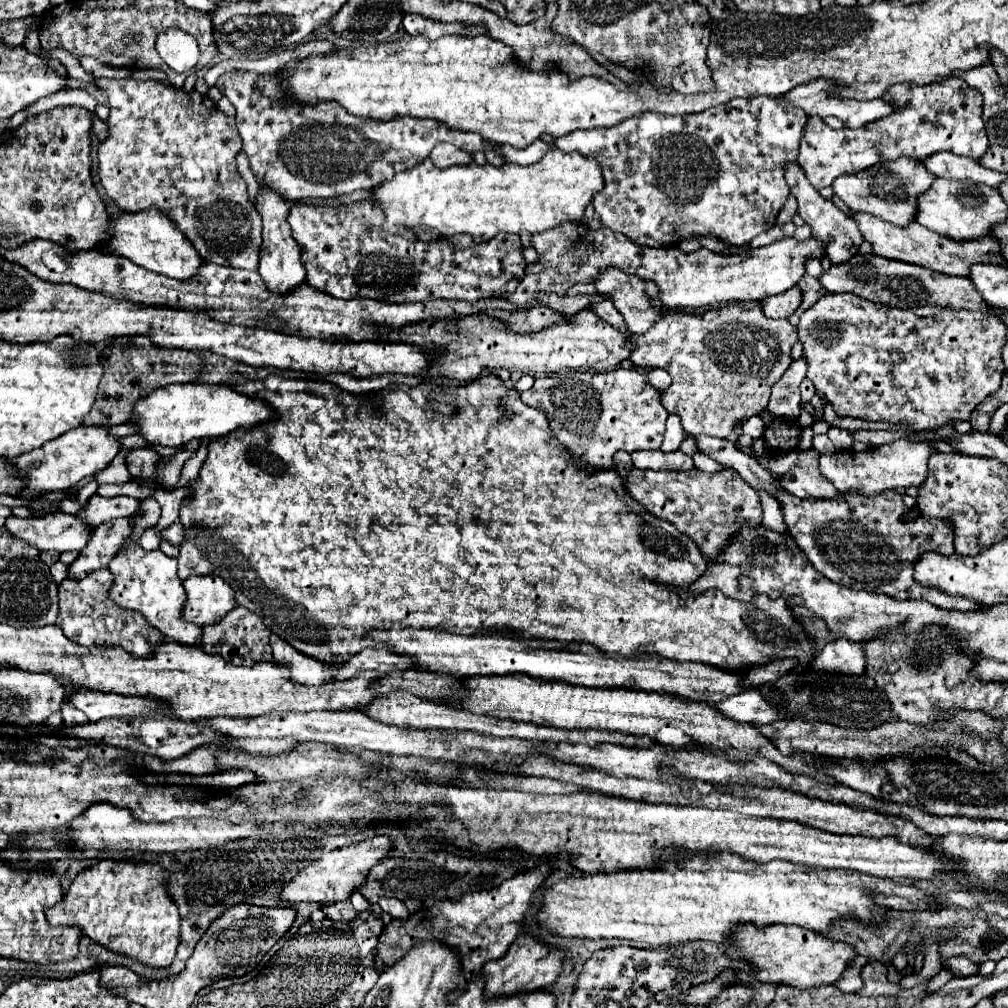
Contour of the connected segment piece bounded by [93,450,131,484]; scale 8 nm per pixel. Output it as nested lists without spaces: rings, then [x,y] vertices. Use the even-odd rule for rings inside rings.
[[[121,450],[115,460],[111,460],[111,464],[107,468],[103,468],[101,472],[97,472],[93,478],[97,484],[125,484],[131,480],[131,474],[127,472],[127,466],[125,466],[125,454],[129,450]]]

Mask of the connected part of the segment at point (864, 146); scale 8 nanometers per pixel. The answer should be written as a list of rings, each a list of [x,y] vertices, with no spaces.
[[[951,76],[922,86],[898,83],[890,87],[881,99],[895,103],[901,110],[895,110],[889,116],[857,130],[833,130],[819,116],[811,116],[807,120],[797,162],[813,188],[821,190],[831,186],[839,174],[859,172],[869,168],[869,164],[895,160],[899,156],[923,160],[939,150],[949,150],[977,160],[987,150],[989,142],[981,118],[983,98],[961,78]]]

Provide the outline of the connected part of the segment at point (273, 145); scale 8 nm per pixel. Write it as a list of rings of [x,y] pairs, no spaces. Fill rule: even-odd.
[[[229,72],[217,80],[221,94],[237,108],[237,128],[251,170],[261,184],[271,186],[289,202],[307,198],[323,200],[355,190],[371,190],[375,184],[425,160],[439,142],[451,142],[471,154],[483,152],[487,144],[469,132],[451,132],[451,128],[437,120],[405,116],[381,122],[357,118],[333,102],[313,106],[291,104],[291,108],[279,108],[273,100],[259,96],[253,84],[255,72]]]

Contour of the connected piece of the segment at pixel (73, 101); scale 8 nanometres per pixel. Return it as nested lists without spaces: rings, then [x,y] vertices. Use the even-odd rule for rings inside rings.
[[[75,88],[75,90],[59,90],[43,100],[37,100],[31,108],[25,108],[23,112],[17,112],[11,120],[9,120],[9,128],[19,128],[19,124],[23,124],[23,120],[27,120],[27,116],[37,116],[41,112],[49,112],[57,106],[81,106],[81,108],[87,108],[89,112],[95,112],[95,106],[97,106],[97,100],[87,94],[85,90],[81,88]]]

